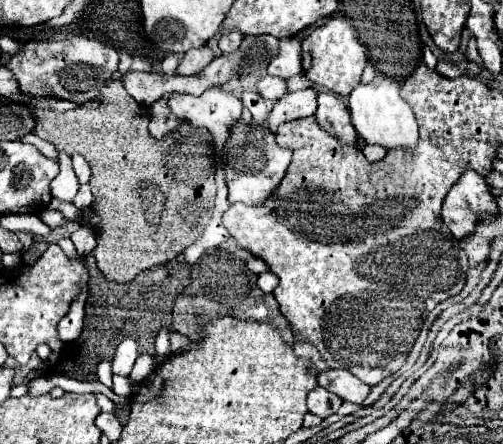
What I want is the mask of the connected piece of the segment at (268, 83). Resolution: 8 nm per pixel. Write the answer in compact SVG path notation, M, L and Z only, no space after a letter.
M262 77L258 81L258 91L264 99L272 99L272 101L278 101L282 99L286 93L288 93L288 87L286 87L286 79L282 77Z

